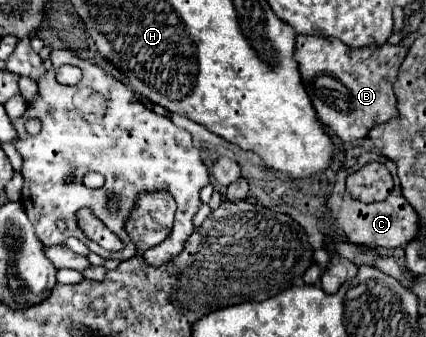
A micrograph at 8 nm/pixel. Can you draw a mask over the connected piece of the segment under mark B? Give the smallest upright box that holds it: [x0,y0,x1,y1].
[295,35,405,143]

